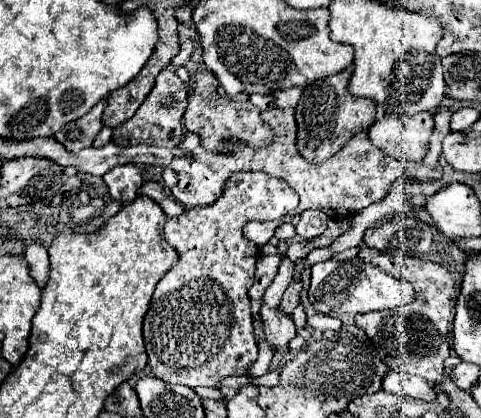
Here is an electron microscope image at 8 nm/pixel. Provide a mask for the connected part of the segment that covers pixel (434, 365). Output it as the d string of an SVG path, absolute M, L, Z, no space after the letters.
M361 250L359 258L371 264L377 264L381 270L393 274L395 278L403 278L413 284L415 300L405 308L381 310L381 312L367 312L355 318L357 326L367 332L373 340L381 360L387 364L389 370L419 374L429 384L443 376L443 360L451 352L451 312L453 312L453 298L455 298L455 280L447 268L425 262L421 258L411 256L393 256L381 254L379 250Z

